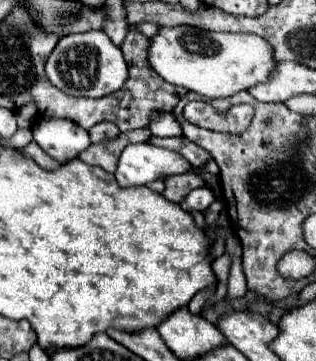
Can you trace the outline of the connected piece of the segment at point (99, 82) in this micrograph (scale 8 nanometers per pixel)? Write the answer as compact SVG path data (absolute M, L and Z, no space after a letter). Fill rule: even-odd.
M102 30L68 34L64 36L46 62L46 74L50 82L68 96L100 98L120 90L128 78L128 68L122 52Z

